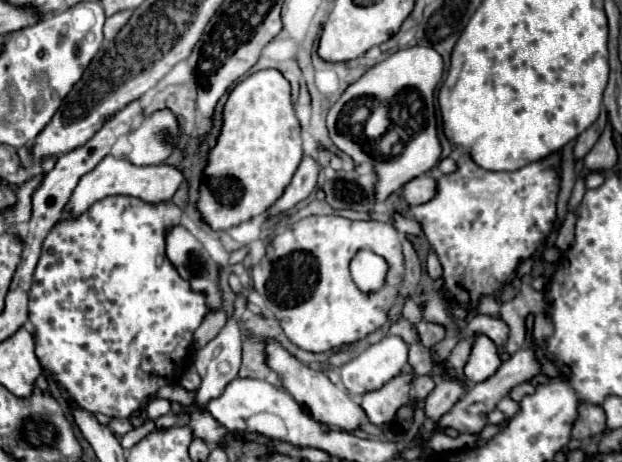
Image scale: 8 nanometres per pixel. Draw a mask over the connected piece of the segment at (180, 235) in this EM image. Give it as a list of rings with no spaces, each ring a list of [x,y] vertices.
[[[175,226],[167,236],[167,258],[179,270],[181,278],[189,280],[193,290],[205,292],[207,306],[215,312],[223,302],[219,272],[203,244],[183,226]]]

